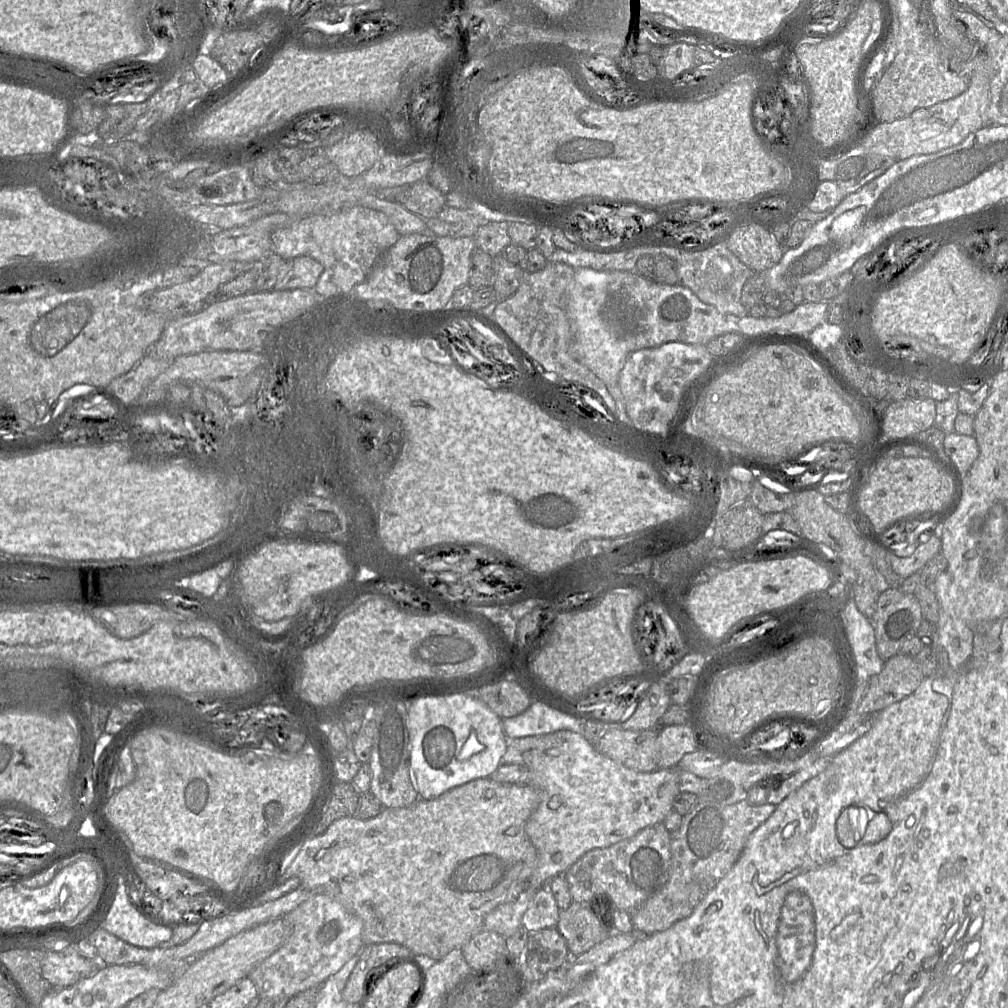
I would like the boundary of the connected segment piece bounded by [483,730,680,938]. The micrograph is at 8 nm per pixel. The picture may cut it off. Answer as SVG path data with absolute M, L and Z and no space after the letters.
M559 730L556 732L548 734L540 734L535 736L526 736L515 739L507 738L507 749L502 757L501 764L518 764L526 767L531 774L531 784L517 784L517 785L532 785L540 792L540 804L535 809L535 811L529 817L526 825L525 832L531 843L537 852L537 864L536 867L526 881L525 890L519 894L516 899L507 901L494 910L492 910L484 919L483 928L488 931L496 932L497 934L503 936L504 938L512 936L517 930L522 927L522 917L530 905L532 894L541 887L547 887L550 880L558 875L564 875L568 868L570 868L578 859L580 859L585 853L596 848L605 848L628 839L639 831L646 827L654 825L656 823L662 823L666 816L673 811L673 801L675 797L680 793L679 789L679 773L678 766L674 768L658 768L652 772L637 772L630 768L623 766L622 764L616 762L615 760L601 754L596 750L596 748L591 745L586 738L576 732L569 730Z

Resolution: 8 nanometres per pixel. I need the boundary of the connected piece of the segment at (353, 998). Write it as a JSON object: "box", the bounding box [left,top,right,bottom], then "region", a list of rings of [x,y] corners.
{"box":[342,942,415,1006],"region":[[[393,942],[364,945],[358,955],[358,961],[342,992],[343,999],[355,1006],[363,1001],[374,977],[395,963],[415,957],[408,948]]]}

